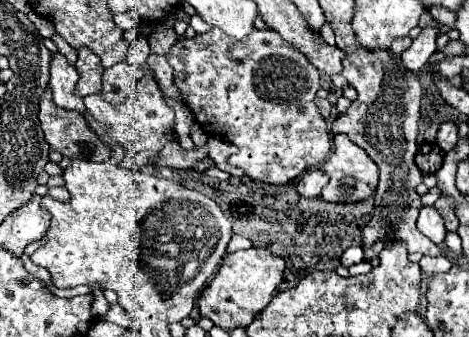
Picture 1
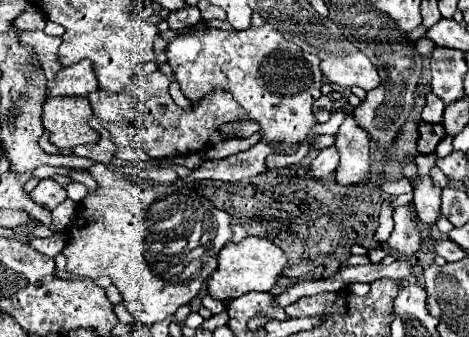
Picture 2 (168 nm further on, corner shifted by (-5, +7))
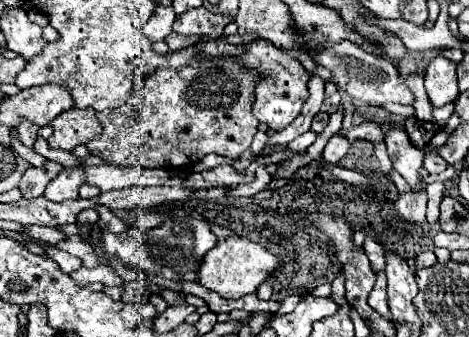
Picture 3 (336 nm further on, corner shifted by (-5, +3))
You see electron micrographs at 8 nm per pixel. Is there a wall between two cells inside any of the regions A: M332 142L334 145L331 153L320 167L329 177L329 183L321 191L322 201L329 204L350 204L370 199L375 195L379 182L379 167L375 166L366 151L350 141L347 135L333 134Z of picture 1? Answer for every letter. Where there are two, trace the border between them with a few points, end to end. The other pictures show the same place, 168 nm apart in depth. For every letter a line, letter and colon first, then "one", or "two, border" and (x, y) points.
A: one

